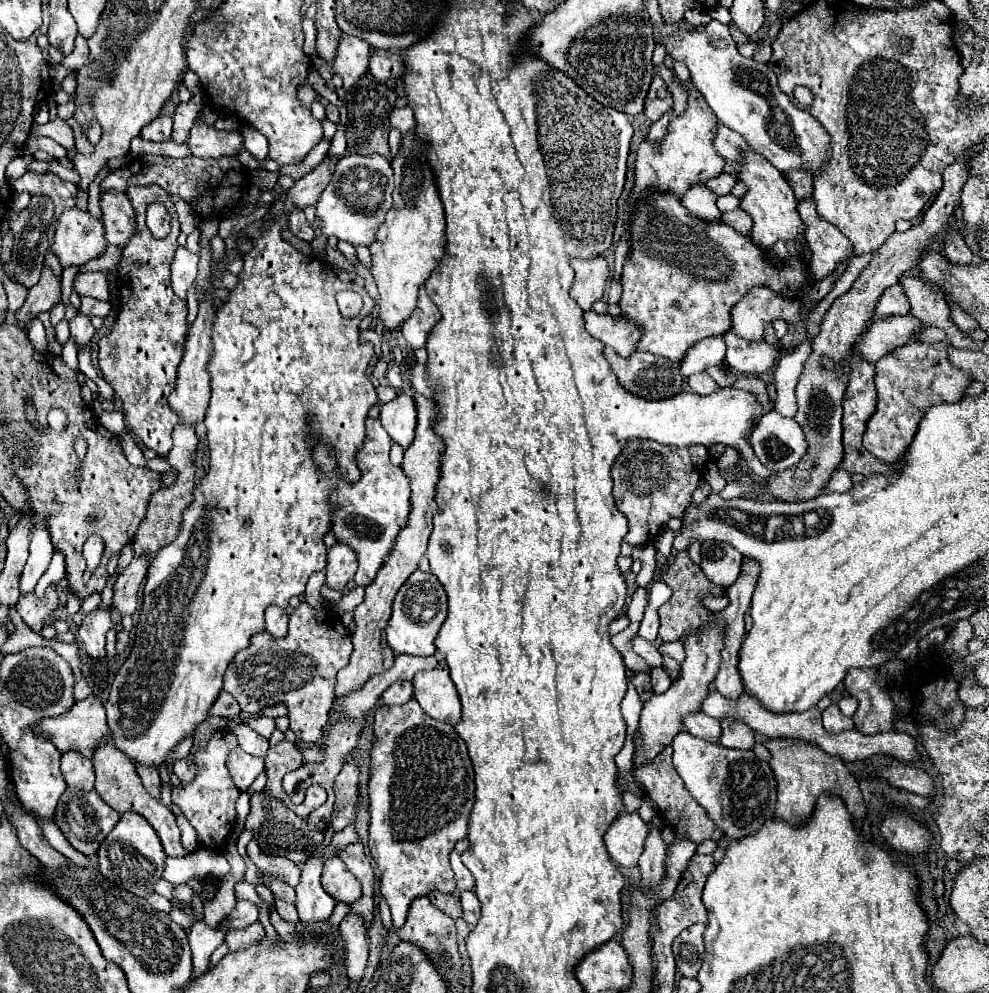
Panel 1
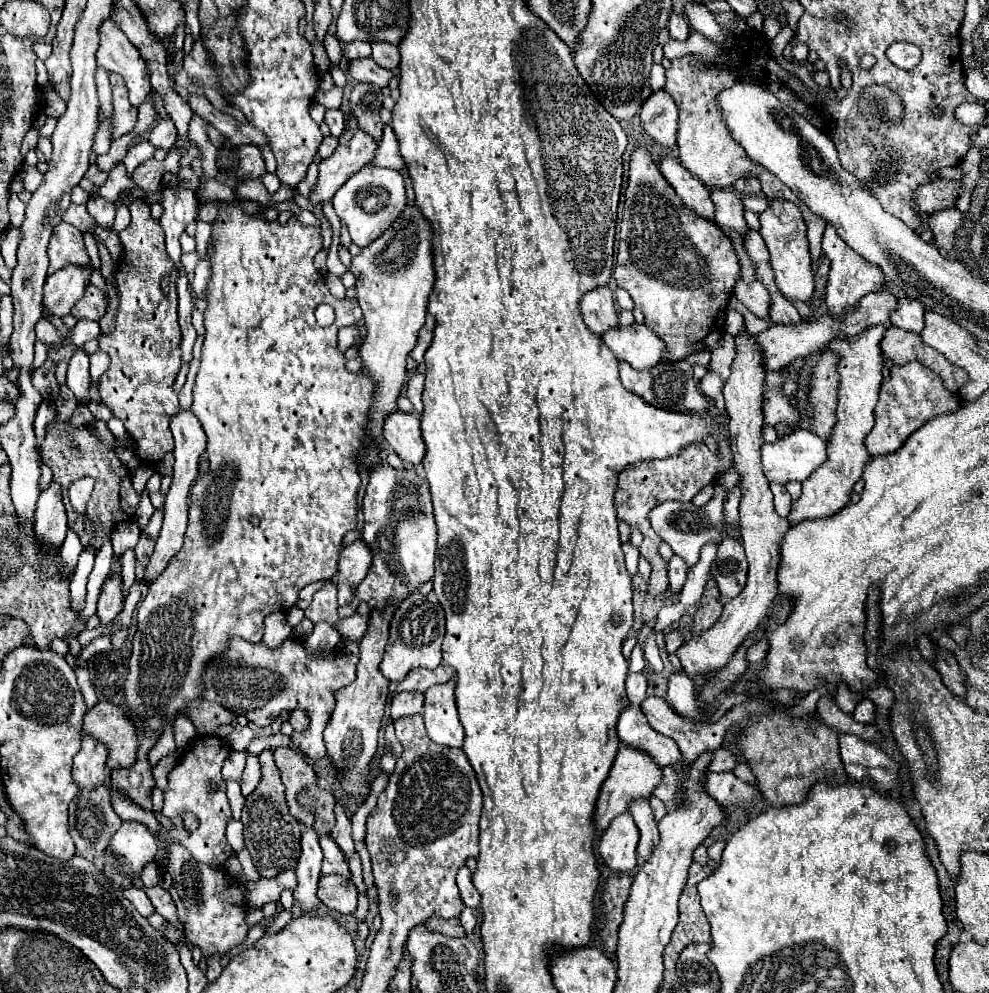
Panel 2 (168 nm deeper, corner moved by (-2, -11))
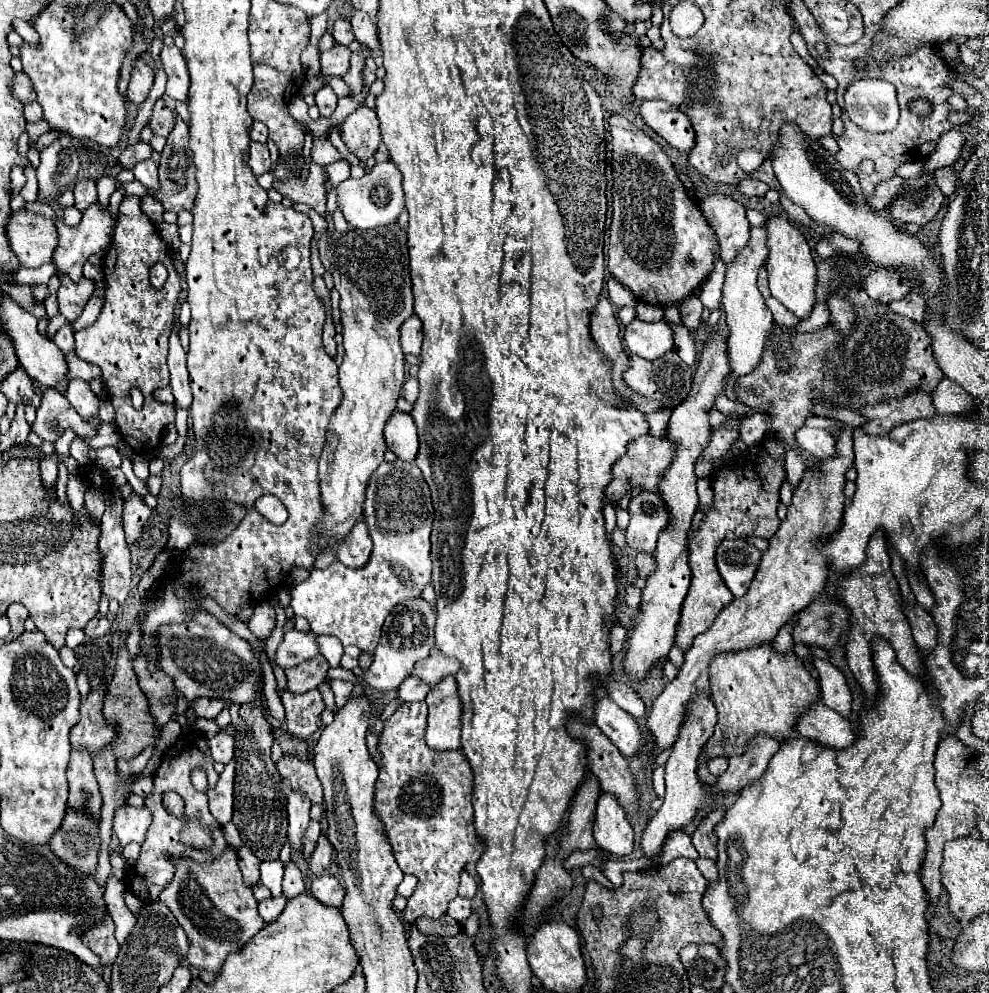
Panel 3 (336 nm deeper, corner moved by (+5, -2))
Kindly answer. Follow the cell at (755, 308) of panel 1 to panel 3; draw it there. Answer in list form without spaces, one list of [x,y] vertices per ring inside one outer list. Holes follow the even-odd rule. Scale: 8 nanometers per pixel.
[[[714,193],[700,199],[700,209],[720,239],[720,259],[730,265],[732,259],[740,255],[740,251],[748,245],[750,239],[746,207],[728,195]]]

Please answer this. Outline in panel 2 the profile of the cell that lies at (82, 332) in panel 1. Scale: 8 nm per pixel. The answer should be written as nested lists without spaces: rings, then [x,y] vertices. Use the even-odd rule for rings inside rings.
[[[77,350],[73,354],[73,358],[69,360],[67,386],[73,390],[79,404],[91,400],[89,382],[91,382],[91,378],[89,378],[89,356],[83,350]]]

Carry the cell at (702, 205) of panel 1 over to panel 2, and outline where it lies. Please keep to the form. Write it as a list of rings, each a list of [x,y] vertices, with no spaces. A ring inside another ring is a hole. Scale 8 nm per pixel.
[[[675,158],[661,160],[659,170],[663,172],[665,180],[675,188],[683,204],[693,208],[699,216],[713,220],[713,202],[709,198],[709,190],[695,176],[691,176],[691,172],[687,172]]]

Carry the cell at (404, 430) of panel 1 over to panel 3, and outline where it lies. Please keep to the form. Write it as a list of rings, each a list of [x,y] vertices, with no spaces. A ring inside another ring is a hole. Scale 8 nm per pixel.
[[[394,411],[384,427],[384,439],[388,449],[402,461],[414,461],[418,453],[418,433],[414,419],[408,413]]]

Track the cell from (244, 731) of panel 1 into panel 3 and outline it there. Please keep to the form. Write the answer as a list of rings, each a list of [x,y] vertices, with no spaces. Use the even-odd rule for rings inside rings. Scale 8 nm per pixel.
[[[228,763],[226,769],[220,773],[220,781],[214,787],[214,791],[208,791],[210,797],[210,813],[212,817],[224,825],[233,816],[234,808],[234,773],[236,773],[236,763]]]

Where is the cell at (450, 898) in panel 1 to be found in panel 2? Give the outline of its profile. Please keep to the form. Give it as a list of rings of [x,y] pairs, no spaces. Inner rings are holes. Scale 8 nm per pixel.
[[[439,918],[427,920],[427,928],[431,932],[439,932],[439,934],[451,936],[451,938],[463,938],[465,936],[465,930],[463,930],[463,926],[459,924],[457,918],[451,918],[451,920],[439,920]]]

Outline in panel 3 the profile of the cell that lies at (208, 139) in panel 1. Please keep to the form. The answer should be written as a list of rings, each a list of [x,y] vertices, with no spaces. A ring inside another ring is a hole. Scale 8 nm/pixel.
[[[256,141],[250,143],[250,159],[248,159],[248,165],[252,167],[254,175],[260,175],[260,173],[270,171],[272,161],[270,161],[268,147],[264,143],[256,143]]]

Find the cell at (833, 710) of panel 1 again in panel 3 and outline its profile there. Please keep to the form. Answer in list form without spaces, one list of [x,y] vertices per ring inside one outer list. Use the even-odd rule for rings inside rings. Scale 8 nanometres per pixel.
[[[816,659],[814,667],[818,669],[818,683],[820,683],[820,691],[822,691],[822,699],[824,705],[828,705],[830,709],[834,709],[836,713],[840,713],[842,717],[850,717],[850,691],[846,685],[844,675],[830,663],[830,661],[822,661]]]

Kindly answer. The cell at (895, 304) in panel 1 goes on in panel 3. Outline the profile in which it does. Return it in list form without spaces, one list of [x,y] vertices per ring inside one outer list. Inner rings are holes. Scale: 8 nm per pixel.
[[[908,293],[904,299],[894,301],[894,303],[890,303],[888,307],[890,307],[894,313],[898,313],[898,315],[904,315],[904,317],[916,321],[916,323],[922,323],[922,319],[924,319],[924,309],[926,309],[926,301],[924,301],[924,297],[918,295],[918,293]]]

